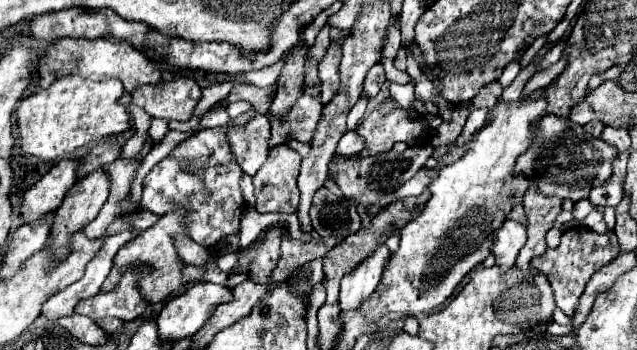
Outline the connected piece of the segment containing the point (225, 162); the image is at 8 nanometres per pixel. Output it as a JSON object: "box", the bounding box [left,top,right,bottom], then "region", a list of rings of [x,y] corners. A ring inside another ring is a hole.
{"box":[140,114,248,248],"region":[[[240,114],[226,126],[200,130],[188,140],[180,142],[170,152],[170,156],[158,162],[144,178],[144,194],[140,200],[142,208],[162,216],[178,206],[184,206],[188,210],[186,230],[190,232],[190,238],[204,248],[212,248],[228,234],[238,232],[240,218],[246,208],[240,190],[240,178],[244,176],[244,172],[234,162],[234,156],[226,142],[226,130],[232,126],[244,126],[246,118],[248,114]],[[178,156],[192,156],[194,164],[200,164],[200,172],[178,172]]]}

